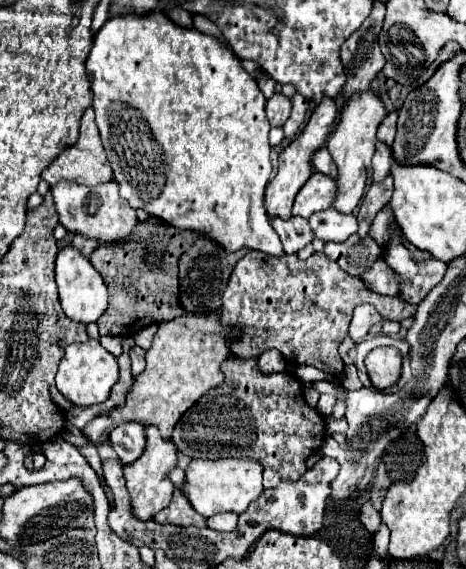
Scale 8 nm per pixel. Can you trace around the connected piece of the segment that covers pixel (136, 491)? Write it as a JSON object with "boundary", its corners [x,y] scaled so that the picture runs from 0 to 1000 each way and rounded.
{"boundary":[[[318,750],[313,754],[313,789],[309,789],[305,803],[296,810],[288,810],[283,817],[266,817],[266,824],[262,824],[266,842],[270,842],[270,859],[275,859],[279,880],[283,880],[283,898],[288,898],[292,912],[318,916],[339,898],[361,891],[361,884],[369,877],[373,852],[365,849],[356,831],[373,821],[378,821],[378,786],[373,786],[373,779],[352,775],[335,750]]]}

